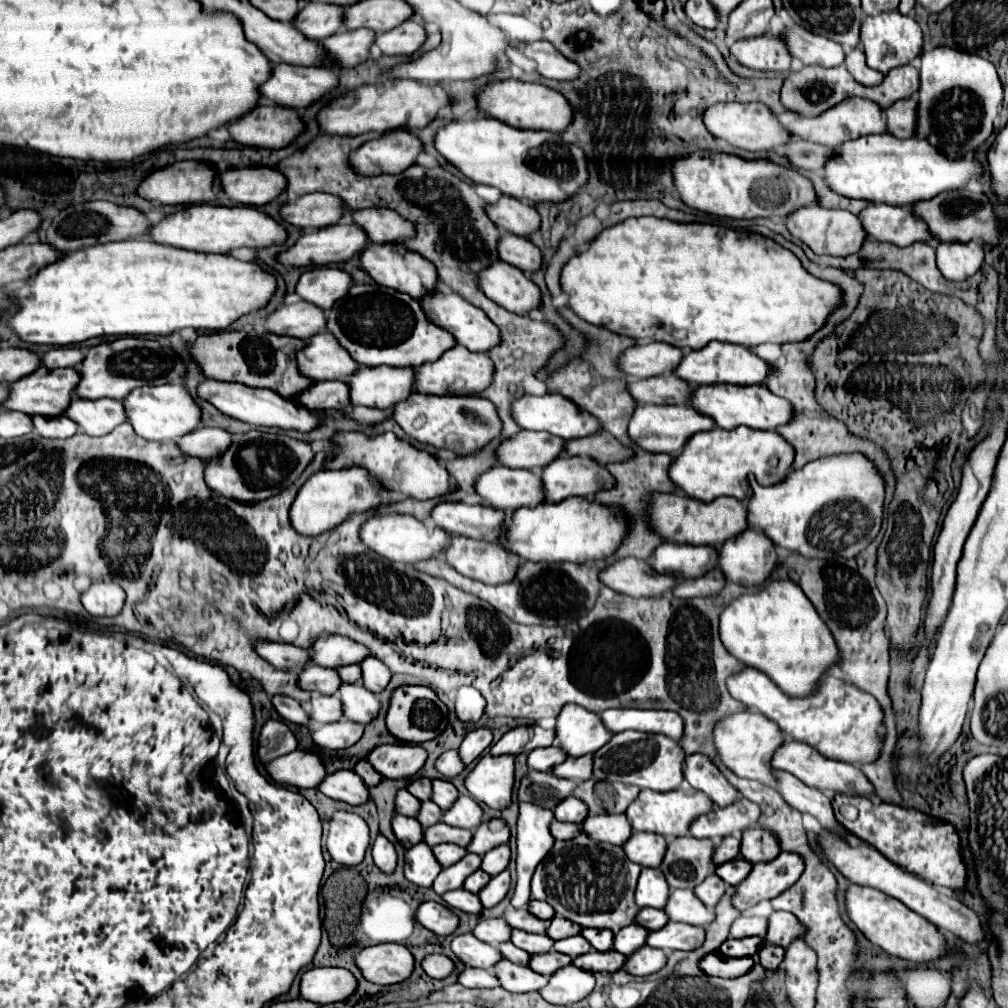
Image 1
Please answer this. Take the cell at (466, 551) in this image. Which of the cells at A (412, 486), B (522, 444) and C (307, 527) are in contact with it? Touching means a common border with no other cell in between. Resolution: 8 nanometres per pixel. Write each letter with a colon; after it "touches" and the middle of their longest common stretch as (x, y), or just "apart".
A: apart
B: apart
C: apart

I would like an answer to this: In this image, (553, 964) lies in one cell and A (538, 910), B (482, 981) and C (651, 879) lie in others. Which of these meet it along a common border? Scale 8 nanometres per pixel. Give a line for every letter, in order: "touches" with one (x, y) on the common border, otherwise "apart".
A: apart
B: apart
C: apart

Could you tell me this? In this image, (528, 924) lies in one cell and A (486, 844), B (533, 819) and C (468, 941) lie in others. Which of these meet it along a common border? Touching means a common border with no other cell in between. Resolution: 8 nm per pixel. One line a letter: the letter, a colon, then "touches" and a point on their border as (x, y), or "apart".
A: apart
B: touches (517, 908)
C: apart

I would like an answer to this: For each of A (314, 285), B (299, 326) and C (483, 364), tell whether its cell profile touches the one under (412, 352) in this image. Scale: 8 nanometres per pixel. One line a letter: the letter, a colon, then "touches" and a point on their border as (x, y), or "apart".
A: touches (341, 298)
B: touches (326, 320)
C: touches (436, 359)

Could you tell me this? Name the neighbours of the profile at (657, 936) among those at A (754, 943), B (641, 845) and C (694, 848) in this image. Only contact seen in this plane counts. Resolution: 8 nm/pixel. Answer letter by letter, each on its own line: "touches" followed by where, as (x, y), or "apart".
A: apart
B: apart
C: apart

